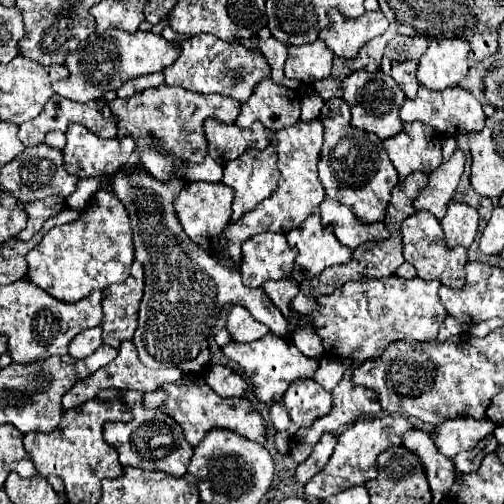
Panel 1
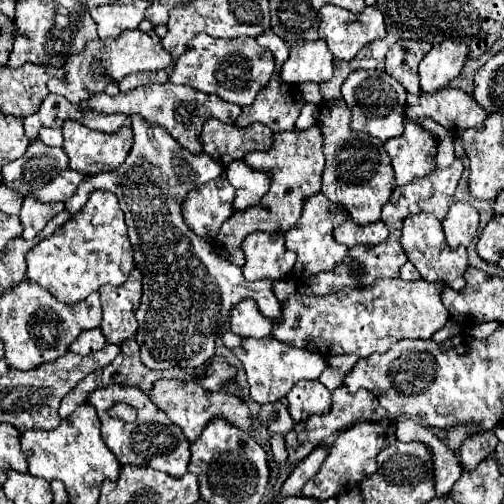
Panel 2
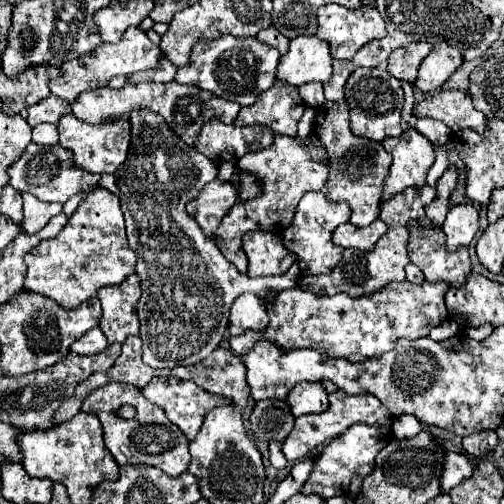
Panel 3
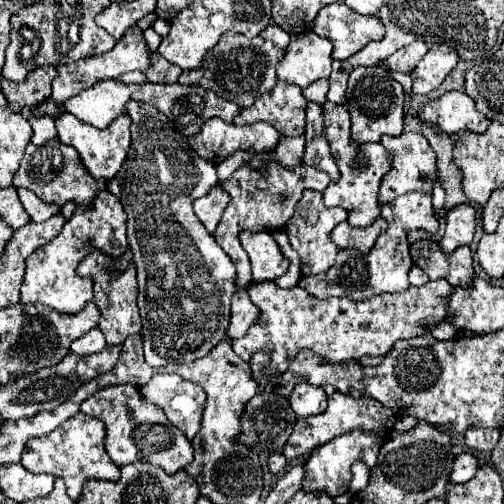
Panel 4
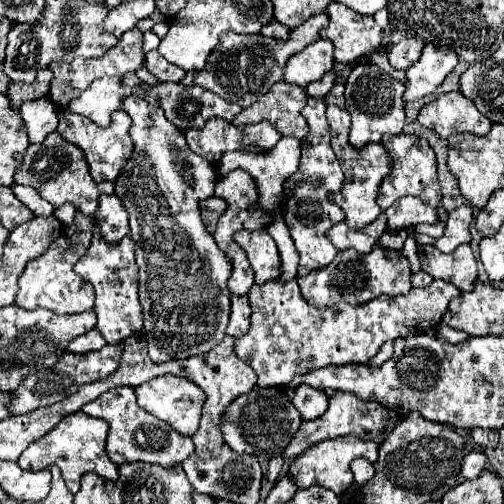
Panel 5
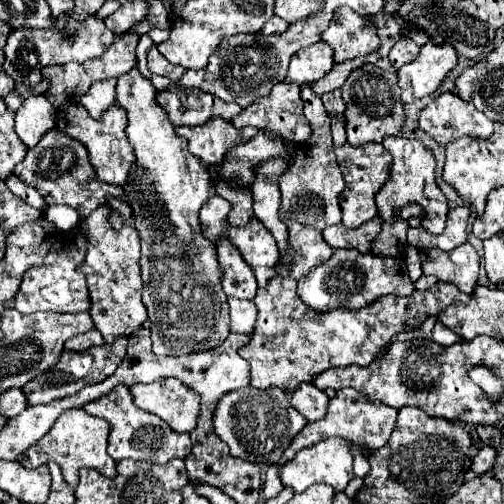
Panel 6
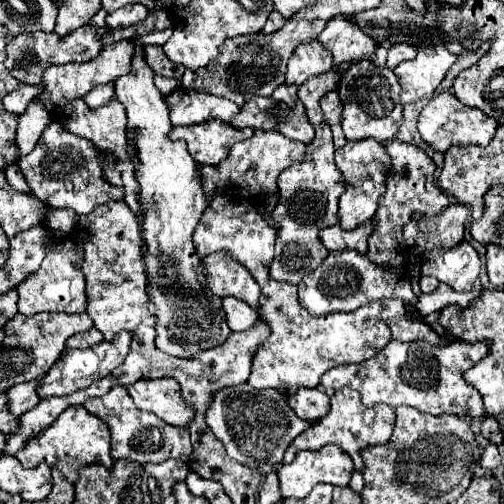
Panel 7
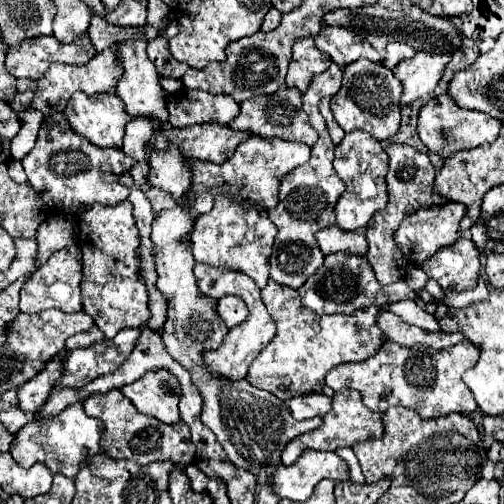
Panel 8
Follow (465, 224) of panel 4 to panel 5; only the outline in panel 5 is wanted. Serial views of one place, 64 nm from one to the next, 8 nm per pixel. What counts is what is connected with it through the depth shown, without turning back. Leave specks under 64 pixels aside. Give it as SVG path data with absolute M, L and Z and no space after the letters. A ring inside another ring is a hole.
M458 206L448 214L448 224L444 228L444 236L434 239L430 236L416 234L418 244L432 244L442 252L452 252L460 244L468 244L472 240L470 236L470 224L472 224L472 208L470 206Z

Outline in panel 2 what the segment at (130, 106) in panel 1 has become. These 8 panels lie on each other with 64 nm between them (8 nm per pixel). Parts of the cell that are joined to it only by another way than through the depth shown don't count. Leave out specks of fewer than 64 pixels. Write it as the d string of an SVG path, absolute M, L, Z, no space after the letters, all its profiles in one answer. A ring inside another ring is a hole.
M172 82L166 84L146 84L136 88L134 92L128 94L118 94L118 96L108 96L108 94L96 94L90 100L82 102L82 108L94 108L94 110L102 110L106 114L124 114L124 116L132 116L138 114L142 116L148 124L152 126L162 126L168 130L168 134L186 150L190 150L192 154L200 154L202 146L200 146L200 130L202 124L208 118L218 118L224 124L234 124L236 122L236 104L224 102L220 100L220 96L216 94L204 94L198 90L192 90L190 86L176 86Z

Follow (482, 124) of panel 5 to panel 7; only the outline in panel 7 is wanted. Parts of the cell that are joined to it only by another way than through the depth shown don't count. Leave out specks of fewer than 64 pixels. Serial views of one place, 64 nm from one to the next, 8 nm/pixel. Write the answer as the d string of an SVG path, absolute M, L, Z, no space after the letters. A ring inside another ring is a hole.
M442 92L436 98L432 98L424 106L424 110L420 112L420 118L418 118L418 130L420 130L422 138L438 152L446 152L454 144L486 146L494 138L496 128L498 128L498 122L494 118L486 116L484 112L480 112L476 108L468 108L466 104L460 104L460 100L456 100L456 96L450 92Z

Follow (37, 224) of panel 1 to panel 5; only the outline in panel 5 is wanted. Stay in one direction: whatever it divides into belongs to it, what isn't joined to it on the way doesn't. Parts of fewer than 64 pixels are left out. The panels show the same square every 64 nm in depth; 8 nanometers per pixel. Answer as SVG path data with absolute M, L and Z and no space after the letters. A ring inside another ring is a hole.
M14 184L12 190L14 190L14 194L20 198L20 202L26 204L30 212L34 212L34 216L48 218L48 216L52 216L52 212L56 210L56 206L52 206L50 202L46 202L46 200L44 200L34 188L30 188L30 186L18 186L18 184Z

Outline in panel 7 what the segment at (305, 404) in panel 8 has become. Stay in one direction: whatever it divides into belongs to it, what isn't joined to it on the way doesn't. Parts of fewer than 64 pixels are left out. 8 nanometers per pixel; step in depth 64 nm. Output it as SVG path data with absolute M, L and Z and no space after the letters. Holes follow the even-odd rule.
M300 388L296 396L290 396L288 404L302 420L320 420L330 410L330 398L318 388Z

